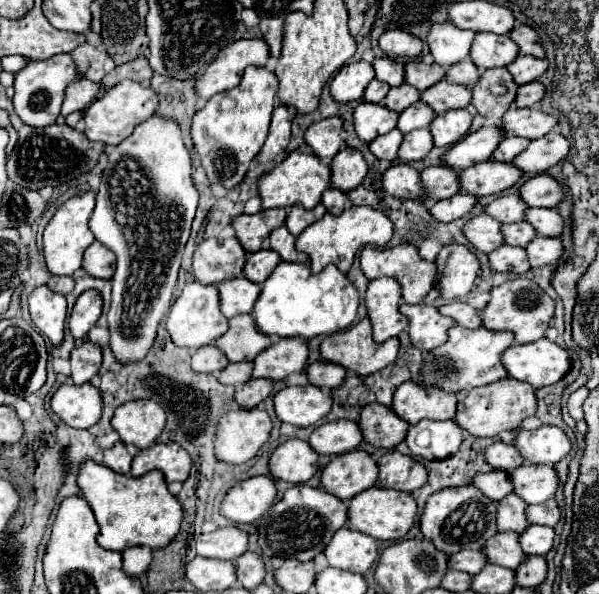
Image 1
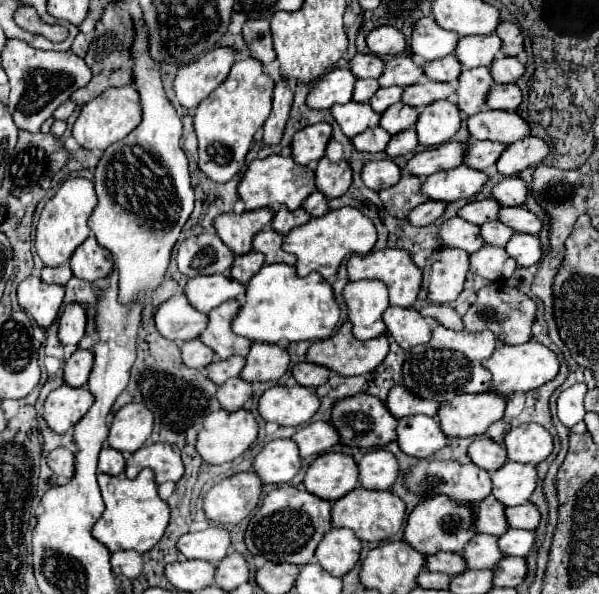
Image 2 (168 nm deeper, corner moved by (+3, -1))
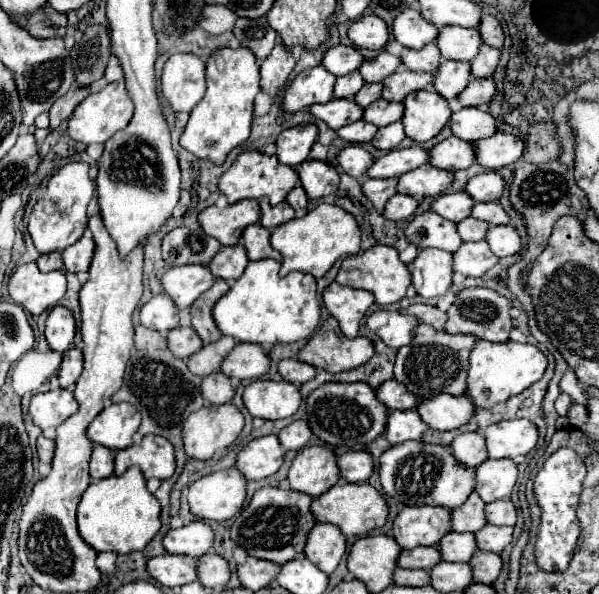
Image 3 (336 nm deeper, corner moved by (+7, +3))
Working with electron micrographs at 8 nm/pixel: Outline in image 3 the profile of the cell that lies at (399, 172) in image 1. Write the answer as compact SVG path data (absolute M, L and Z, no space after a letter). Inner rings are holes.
M346 146L346 148L342 148L342 150L338 152L336 160L338 160L340 168L342 168L346 174L350 174L350 176L362 180L362 178L366 176L366 170L372 166L372 160L374 160L374 158L372 158L370 152L366 152L362 146Z

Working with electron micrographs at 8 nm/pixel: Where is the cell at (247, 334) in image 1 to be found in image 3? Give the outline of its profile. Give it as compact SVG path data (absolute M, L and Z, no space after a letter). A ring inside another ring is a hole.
M216 280L216 286L212 286L212 290L208 290L208 294L202 294L192 306L190 306L190 316L192 316L192 328L198 332L198 336L202 338L204 344L216 342L222 334L214 324L212 318L212 306L216 304L216 300L220 296L224 296L228 292L228 282L226 280Z

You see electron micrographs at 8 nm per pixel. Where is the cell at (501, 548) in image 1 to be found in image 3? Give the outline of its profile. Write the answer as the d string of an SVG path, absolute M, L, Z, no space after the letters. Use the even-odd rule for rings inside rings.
M448 532L440 544L438 544L440 556L446 562L468 562L468 558L478 550L476 548L476 540L474 534L456 534L456 532Z

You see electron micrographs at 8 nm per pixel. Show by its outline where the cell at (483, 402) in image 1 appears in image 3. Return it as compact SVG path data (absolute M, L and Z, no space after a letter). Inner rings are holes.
M434 394L418 404L418 414L422 420L434 430L454 430L470 422L474 414L474 406L466 396L450 396L450 394Z

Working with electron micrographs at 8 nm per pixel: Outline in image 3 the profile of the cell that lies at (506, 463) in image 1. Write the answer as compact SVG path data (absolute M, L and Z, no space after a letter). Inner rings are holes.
M474 432L474 434L460 434L452 440L450 444L452 454L458 462L462 462L464 466L480 466L488 454L486 454L486 440L482 434Z

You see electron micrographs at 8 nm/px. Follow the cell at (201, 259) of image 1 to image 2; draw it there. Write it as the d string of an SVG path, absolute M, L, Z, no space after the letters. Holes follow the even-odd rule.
M216 234L186 238L180 244L176 256L180 272L190 278L204 274L224 274L232 268L234 258L234 252Z

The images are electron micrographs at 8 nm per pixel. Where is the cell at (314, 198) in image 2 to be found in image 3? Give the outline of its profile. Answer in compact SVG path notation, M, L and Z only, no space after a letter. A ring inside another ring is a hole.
M300 182L294 186L292 192L288 192L286 202L288 202L296 212L302 212L302 210L306 208L306 204L308 204L308 196L306 196L306 192L304 192L304 188L302 188Z

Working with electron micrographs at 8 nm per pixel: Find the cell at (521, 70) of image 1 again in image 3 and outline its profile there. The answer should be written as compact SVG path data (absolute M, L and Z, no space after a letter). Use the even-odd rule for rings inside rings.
M482 44L480 46L480 54L476 54L476 58L470 62L472 76L474 78L488 78L488 76L492 76L492 72L498 66L498 60L500 60L500 50Z

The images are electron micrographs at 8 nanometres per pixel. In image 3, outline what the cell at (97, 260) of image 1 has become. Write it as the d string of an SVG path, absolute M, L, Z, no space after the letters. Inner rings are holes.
M82 236L76 244L68 246L68 248L62 252L66 270L68 270L68 272L86 272L86 270L90 268L92 254L94 254L94 240Z

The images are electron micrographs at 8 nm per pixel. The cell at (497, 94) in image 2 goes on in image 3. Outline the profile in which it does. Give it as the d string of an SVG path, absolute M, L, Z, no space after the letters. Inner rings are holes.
M474 78L460 92L456 100L460 106L488 106L488 102L496 96L496 84L492 78Z

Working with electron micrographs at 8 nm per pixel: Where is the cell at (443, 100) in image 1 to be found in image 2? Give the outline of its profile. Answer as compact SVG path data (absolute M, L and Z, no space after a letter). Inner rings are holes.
M424 80L420 84L412 84L404 90L402 102L420 110L424 106L430 106L436 100L448 100L454 96L456 96L456 88L452 84L444 84L444 82L440 84L440 82Z

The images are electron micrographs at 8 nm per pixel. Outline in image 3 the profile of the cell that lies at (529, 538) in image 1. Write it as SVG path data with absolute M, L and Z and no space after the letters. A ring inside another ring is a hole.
M486 524L474 536L476 536L478 550L500 554L512 542L512 528L510 526L492 526L492 524Z

